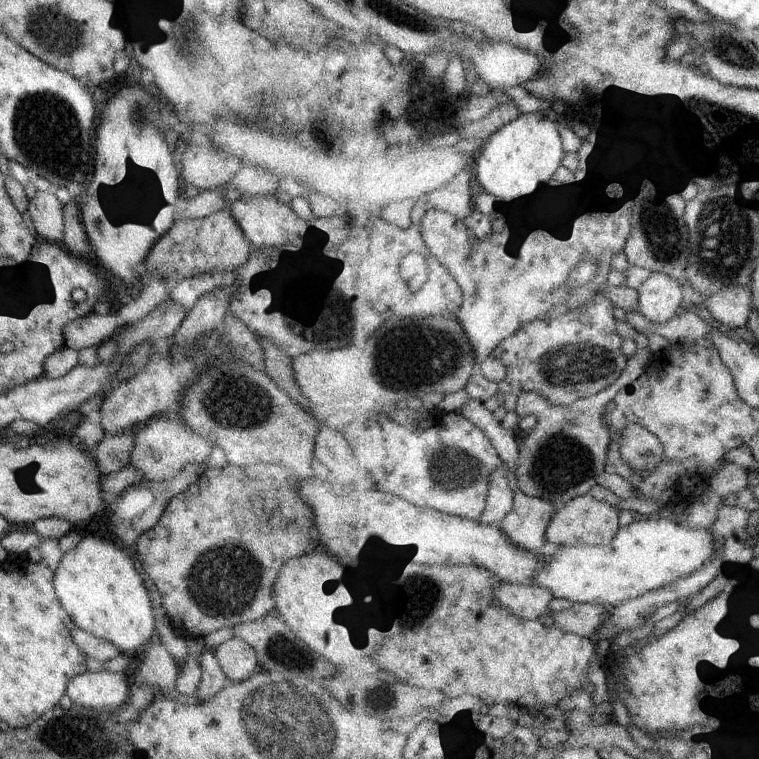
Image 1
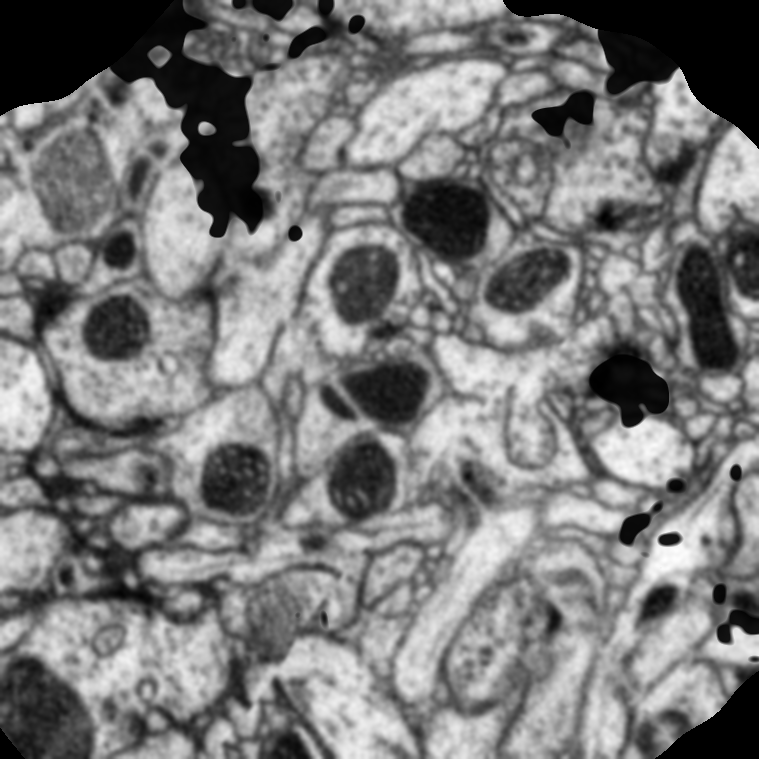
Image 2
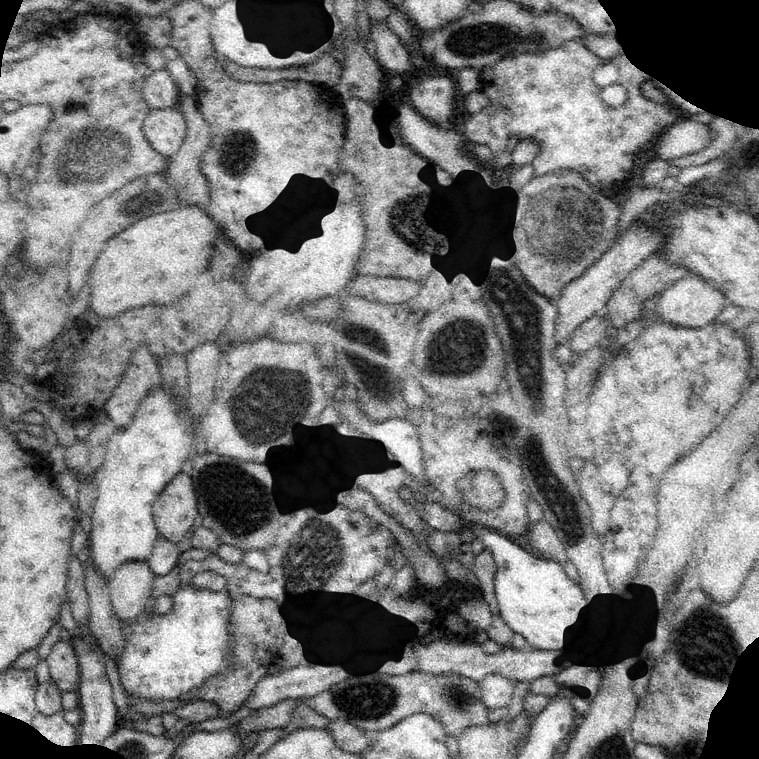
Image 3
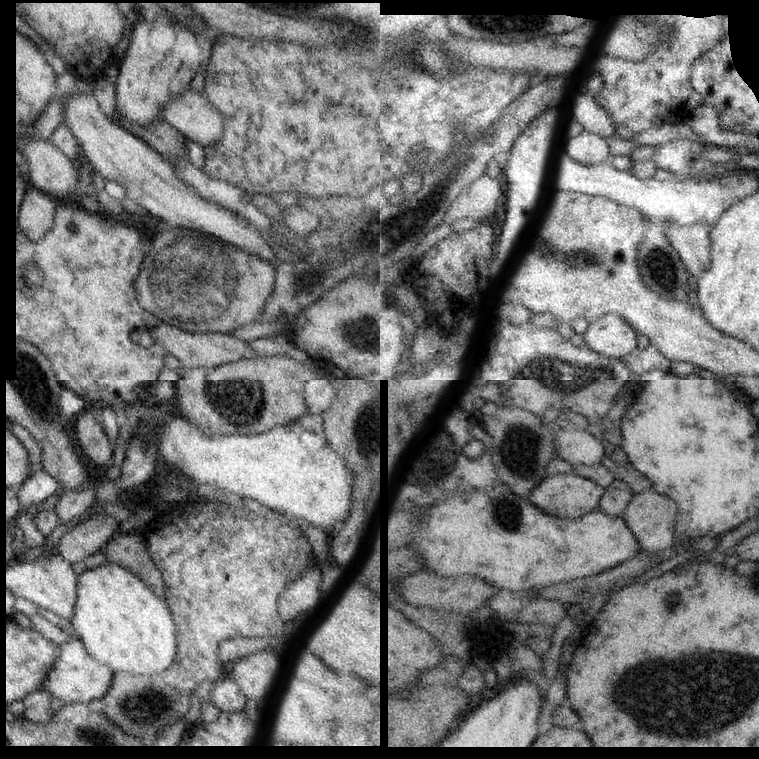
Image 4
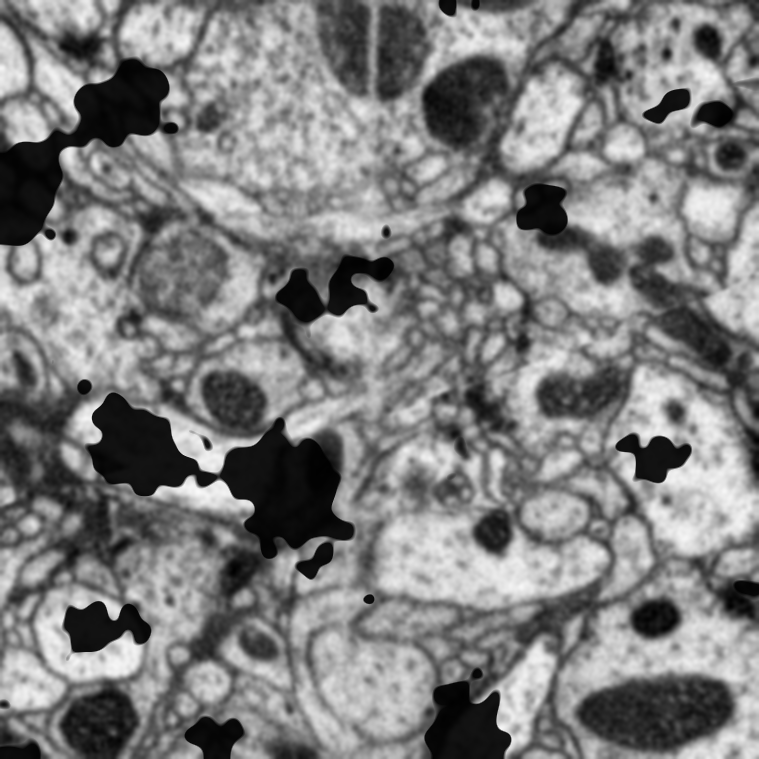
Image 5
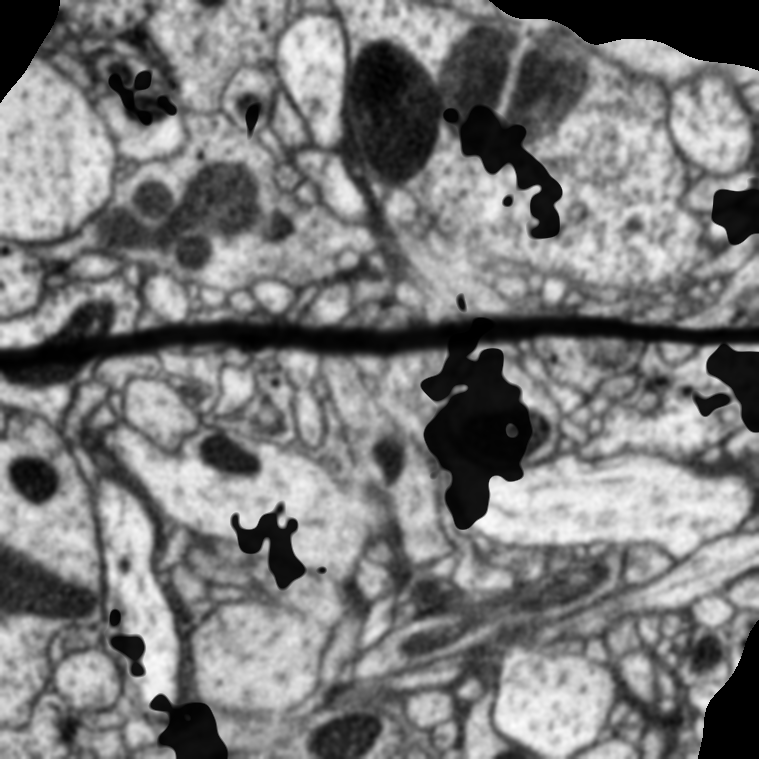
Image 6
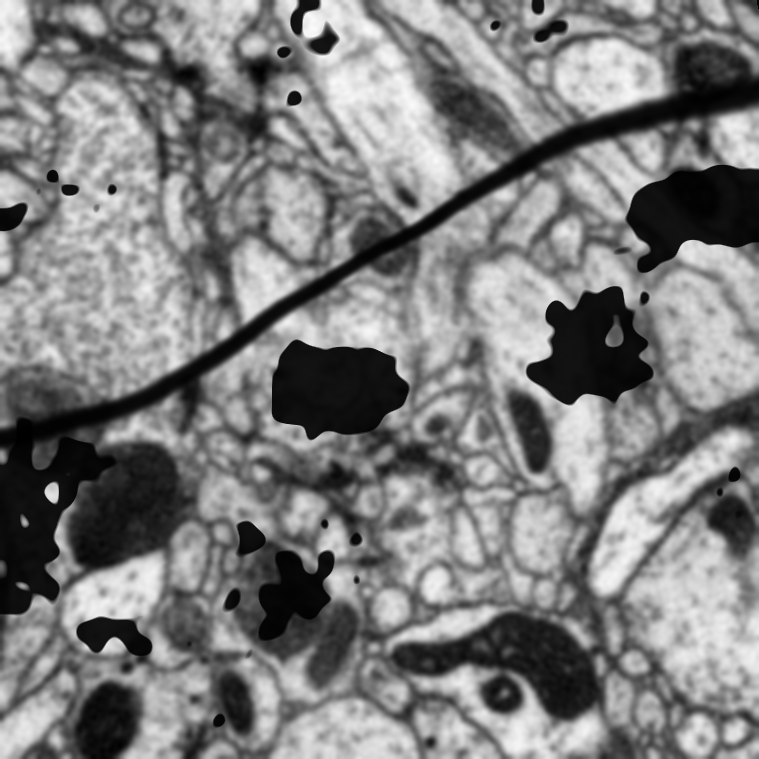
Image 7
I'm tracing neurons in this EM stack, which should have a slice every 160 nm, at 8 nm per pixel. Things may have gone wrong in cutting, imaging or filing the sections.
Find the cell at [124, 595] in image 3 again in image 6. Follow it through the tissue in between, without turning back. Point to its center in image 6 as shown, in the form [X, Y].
[87, 397]

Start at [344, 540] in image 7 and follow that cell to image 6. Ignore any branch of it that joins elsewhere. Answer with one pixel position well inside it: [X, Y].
[274, 299]

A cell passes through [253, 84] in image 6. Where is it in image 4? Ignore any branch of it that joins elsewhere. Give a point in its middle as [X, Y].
[589, 149]

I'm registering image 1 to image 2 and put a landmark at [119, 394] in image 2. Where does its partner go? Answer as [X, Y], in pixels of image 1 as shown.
[185, 535]

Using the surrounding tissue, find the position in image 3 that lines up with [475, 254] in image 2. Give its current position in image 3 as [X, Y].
[277, 522]

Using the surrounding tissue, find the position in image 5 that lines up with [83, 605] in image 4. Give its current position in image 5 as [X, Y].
[49, 616]

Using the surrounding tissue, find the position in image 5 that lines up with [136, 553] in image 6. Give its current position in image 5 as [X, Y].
[531, 645]

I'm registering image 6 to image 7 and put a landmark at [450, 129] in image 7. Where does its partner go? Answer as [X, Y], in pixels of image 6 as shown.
[580, 550]

